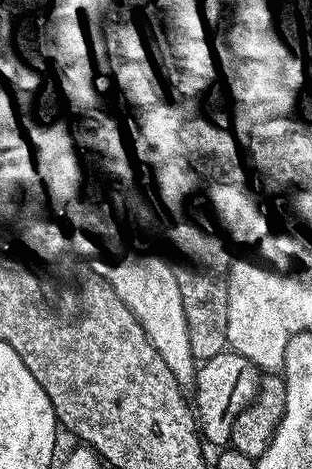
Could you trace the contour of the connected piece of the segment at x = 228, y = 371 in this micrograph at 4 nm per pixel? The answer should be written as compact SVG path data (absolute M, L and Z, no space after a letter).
M226 349L218 353L218 357L210 357L203 360L196 368L196 405L194 403L194 415L198 420L198 431L202 436L203 442L208 443L215 449L224 449L232 442L232 430L234 421L242 409L246 409L256 396L255 386L247 387L240 383L243 375L257 374L258 368L254 366L246 357L242 357L238 352Z

